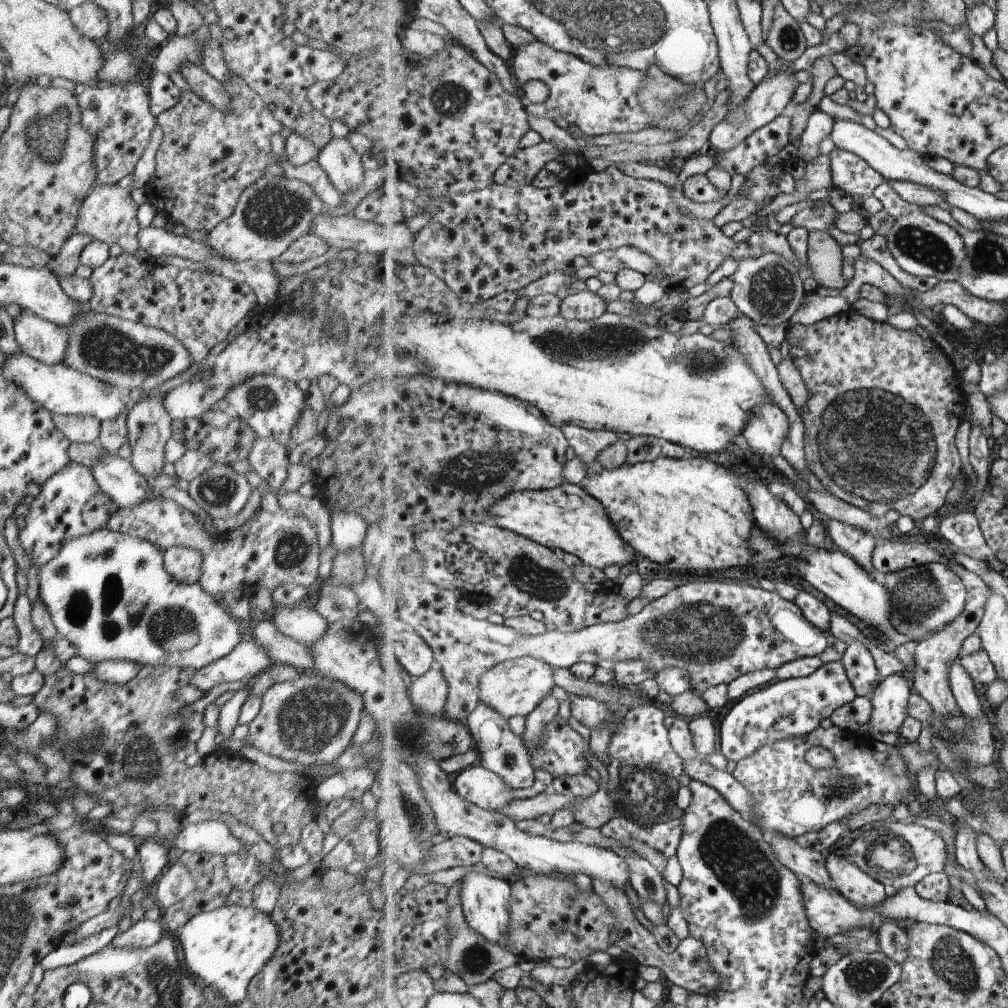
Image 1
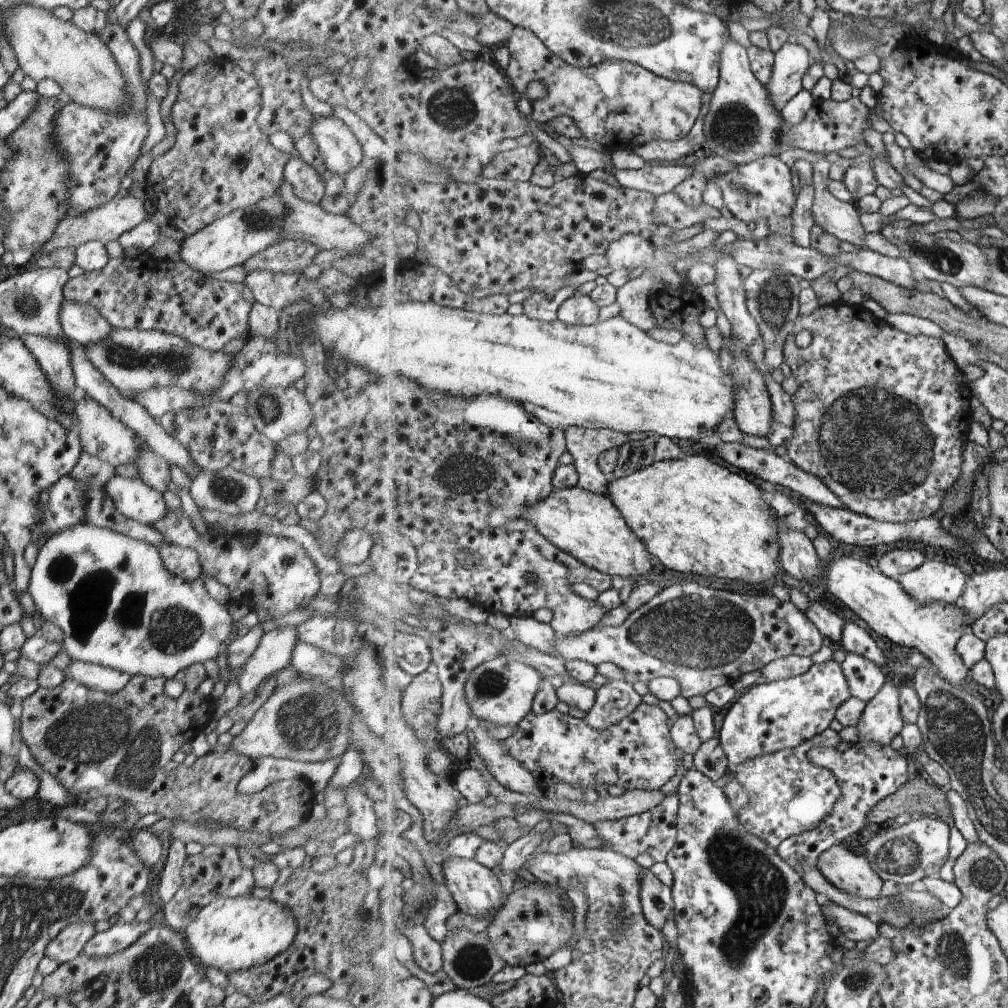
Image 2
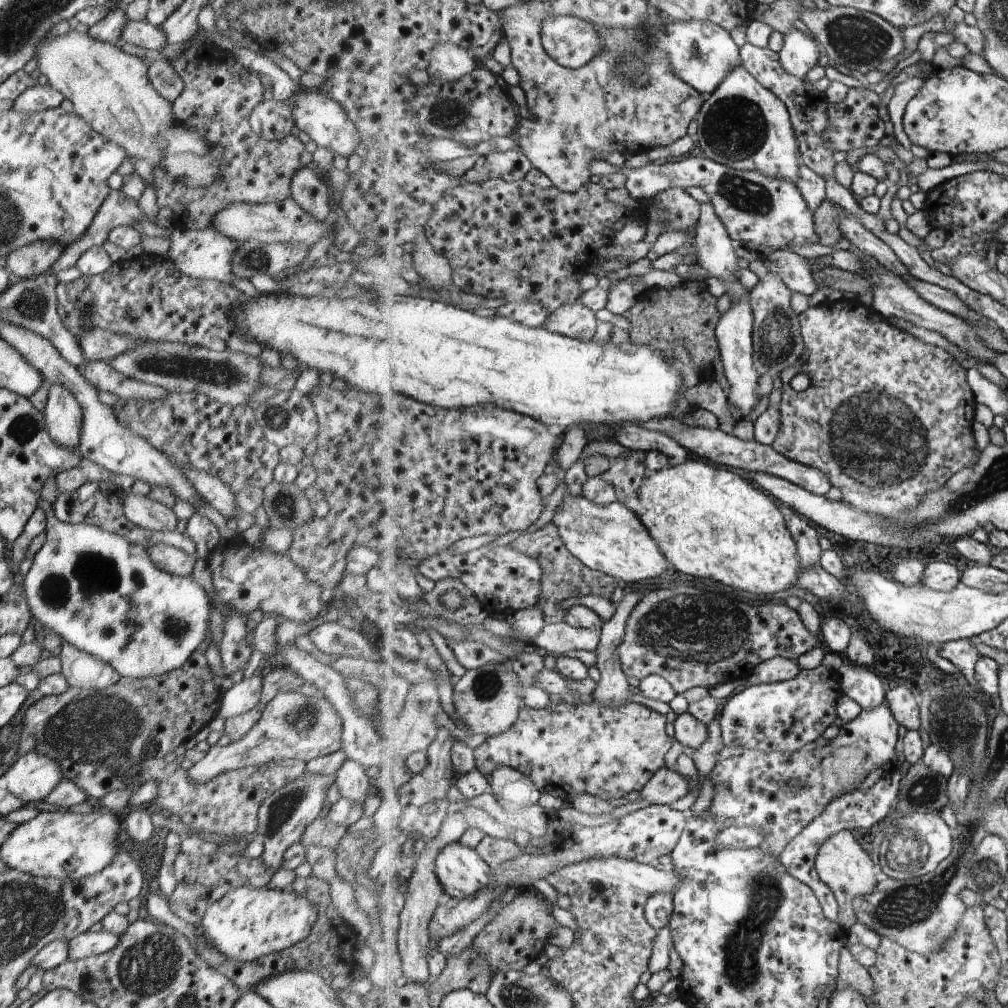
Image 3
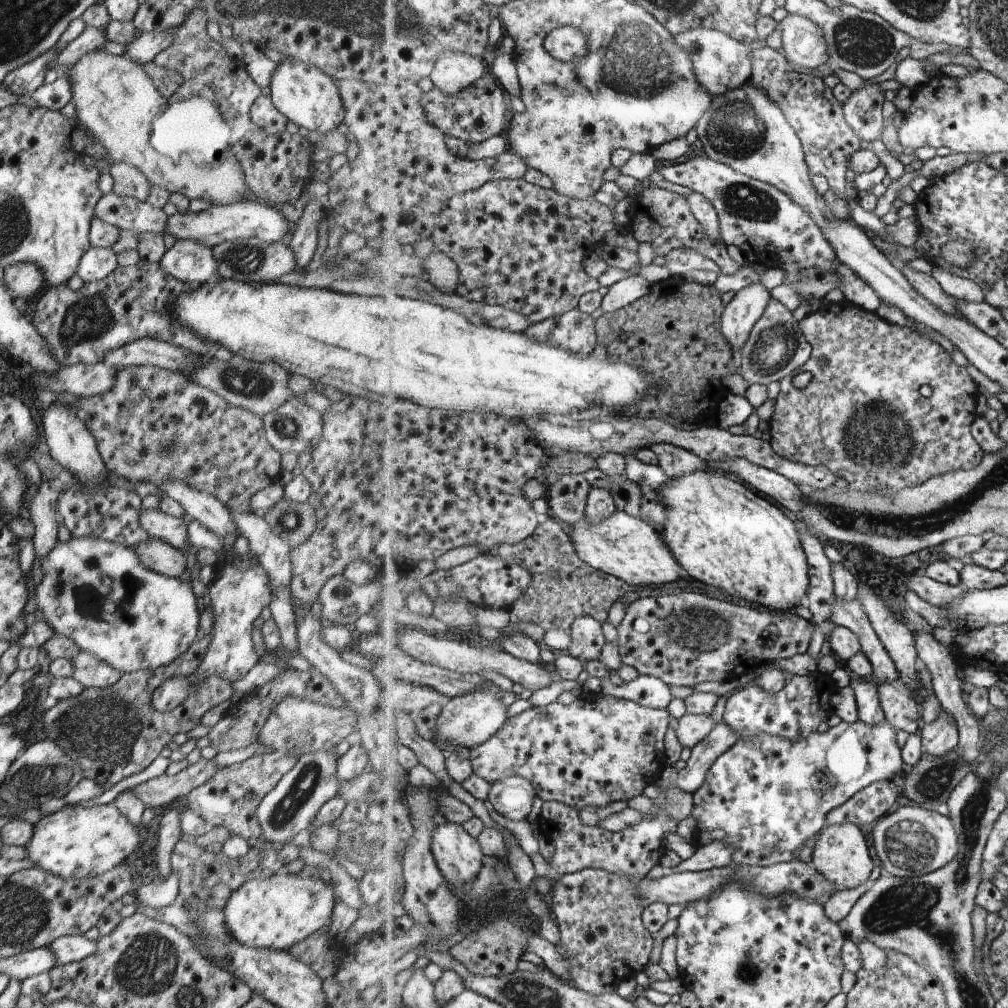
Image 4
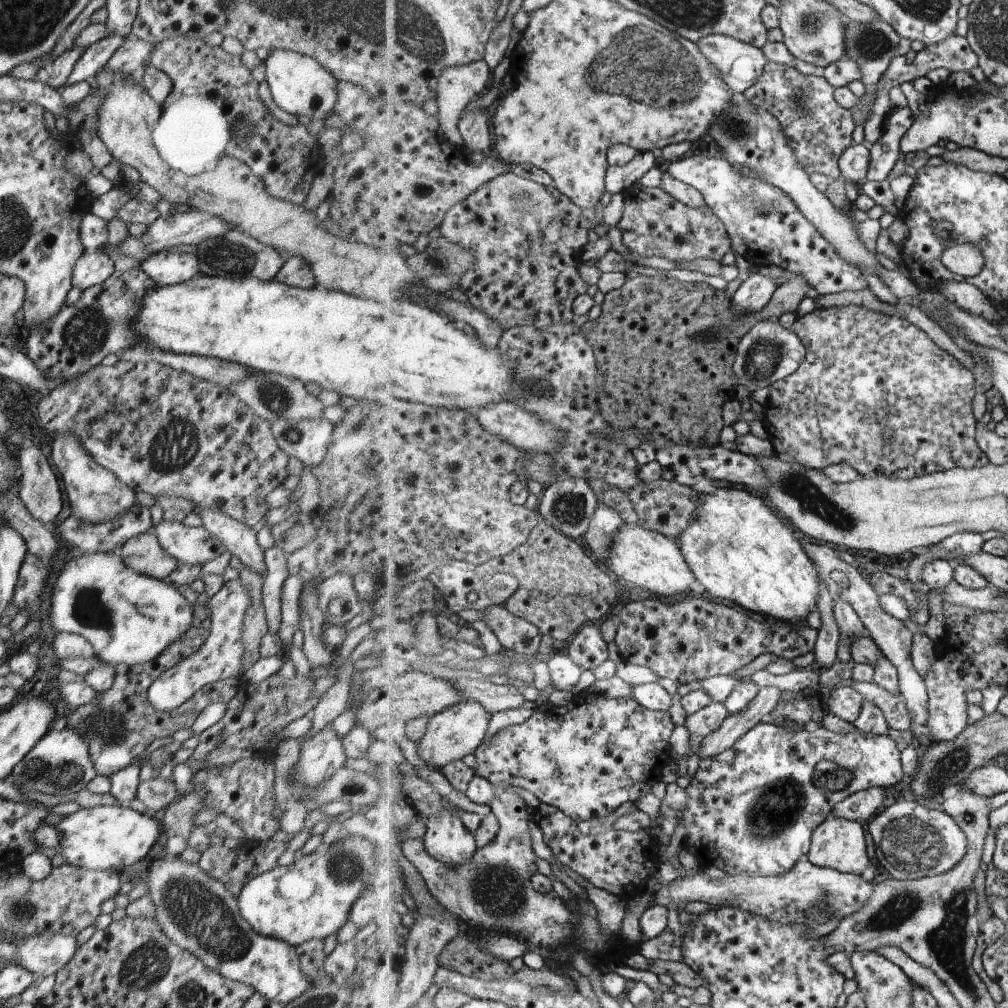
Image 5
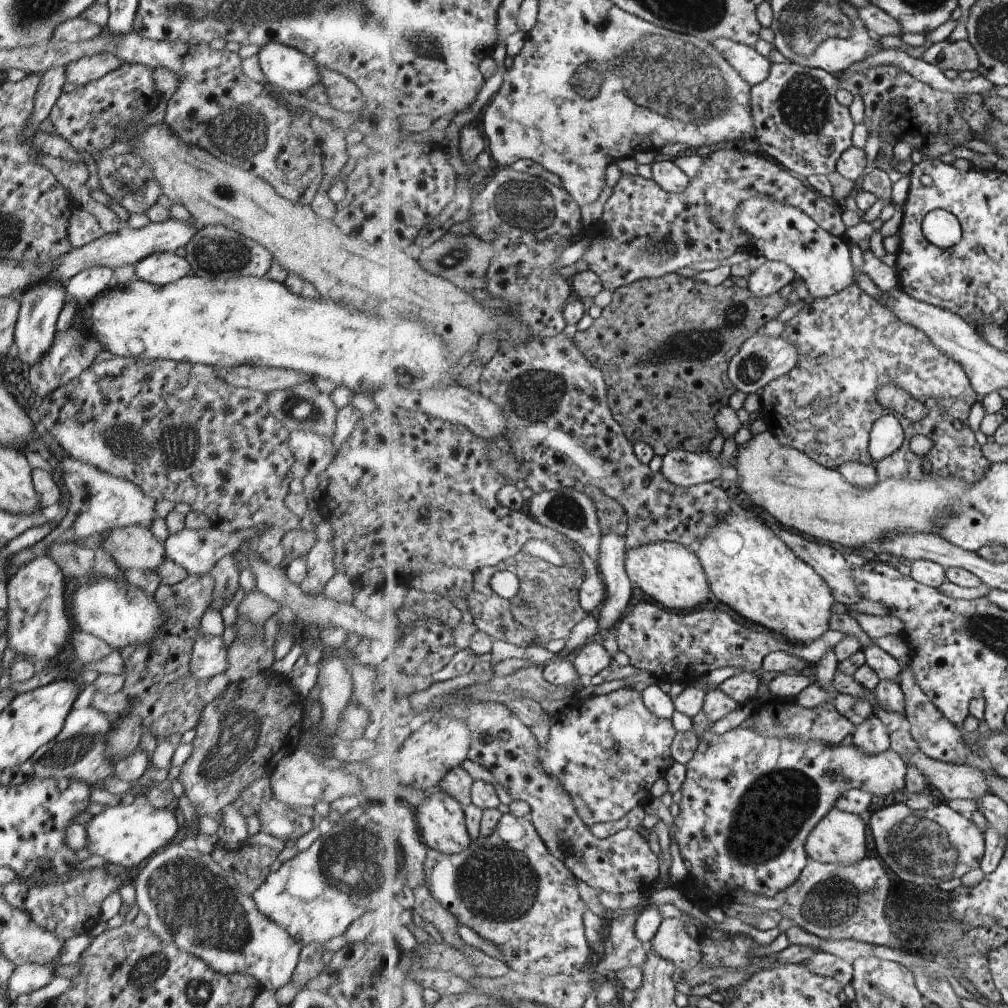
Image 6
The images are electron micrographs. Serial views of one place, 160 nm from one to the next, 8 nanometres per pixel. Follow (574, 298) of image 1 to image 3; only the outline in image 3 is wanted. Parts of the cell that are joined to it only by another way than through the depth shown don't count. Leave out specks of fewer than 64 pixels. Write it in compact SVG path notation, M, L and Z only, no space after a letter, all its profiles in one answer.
M579 298L573 304L566 304L550 313L543 327L574 339L590 341L597 332L597 321L595 311L586 307Z

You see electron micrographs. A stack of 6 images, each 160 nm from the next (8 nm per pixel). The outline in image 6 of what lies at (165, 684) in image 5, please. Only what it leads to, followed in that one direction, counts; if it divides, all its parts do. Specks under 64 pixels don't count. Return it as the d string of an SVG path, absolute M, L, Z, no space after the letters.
M198 636L192 646L187 668L188 676L199 680L223 673L227 667L225 652L221 636Z

